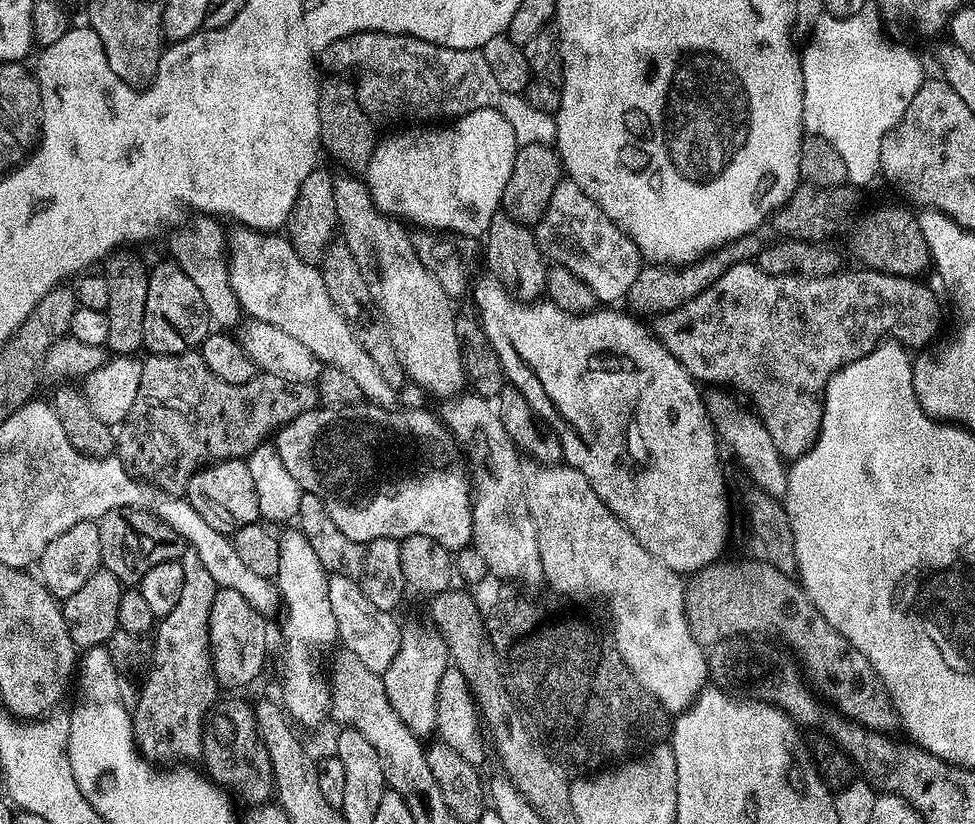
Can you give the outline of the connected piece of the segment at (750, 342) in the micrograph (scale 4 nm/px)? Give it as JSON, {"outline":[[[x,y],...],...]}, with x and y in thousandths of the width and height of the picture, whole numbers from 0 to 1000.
{"outline":[[[771,318],[754,320],[749,323],[749,328],[745,328],[745,333],[741,333],[741,337],[736,337],[736,342],[732,342],[724,352],[720,352],[720,357],[708,362],[697,374],[692,374],[689,379],[676,380],[672,385],[673,398],[671,397],[671,407],[680,422],[687,425],[687,430],[691,430],[691,434],[697,437],[697,443],[710,455],[711,461],[715,464],[723,461],[726,466],[752,466],[755,471],[764,471],[765,475],[772,476],[779,484],[778,508],[783,510],[790,532],[794,532],[794,541],[798,541],[801,555],[805,559],[811,561],[823,551],[827,551],[830,544],[833,542],[834,536],[837,535],[841,525],[841,512],[845,501],[843,489],[845,471],[849,466],[849,460],[861,447],[866,447],[880,434],[891,432],[897,425],[899,417],[911,409],[926,417],[932,425],[947,424],[952,420],[956,411],[958,411],[957,414],[961,411],[960,402],[964,398],[964,369],[960,365],[959,357],[950,346],[942,345],[943,341],[937,337],[914,335],[908,330],[895,330],[893,328],[881,328],[882,330],[866,329],[858,329],[855,335],[831,335],[826,337],[823,335],[786,333]]]}

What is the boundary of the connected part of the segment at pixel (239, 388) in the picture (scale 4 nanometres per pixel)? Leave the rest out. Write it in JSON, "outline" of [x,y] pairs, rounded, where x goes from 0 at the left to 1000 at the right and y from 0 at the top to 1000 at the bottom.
{"outline":[[[201,425],[181,431],[156,430],[150,434],[146,439],[141,482],[129,507],[120,518],[117,541],[119,551],[132,572],[175,602],[188,601],[195,580],[213,559],[253,555],[272,535],[270,532],[273,525],[284,523],[307,502],[316,501],[328,490],[324,466],[294,464],[287,455],[276,451],[265,451],[252,465],[229,464],[228,459],[216,453]]]}

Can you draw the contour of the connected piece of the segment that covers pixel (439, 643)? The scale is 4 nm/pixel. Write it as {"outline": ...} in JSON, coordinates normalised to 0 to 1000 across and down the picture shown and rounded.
{"outline":[[[418,752],[410,757],[410,788],[404,794],[404,803],[392,817],[396,833],[396,847],[400,847],[400,857],[404,857],[404,867],[421,881],[425,892],[435,896],[437,891],[447,887],[447,862],[449,859],[449,828],[453,828],[453,818],[462,809],[459,780],[446,757],[435,752]]]}

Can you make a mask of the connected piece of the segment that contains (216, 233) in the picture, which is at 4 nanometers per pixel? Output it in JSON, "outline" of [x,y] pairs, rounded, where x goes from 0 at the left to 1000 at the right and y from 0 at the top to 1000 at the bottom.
{"outline":[[[210,266],[209,277],[205,277],[202,282],[185,282],[189,279],[181,279],[175,283],[176,286],[176,311],[175,314],[181,322],[189,329],[191,337],[195,337],[195,342],[199,342],[199,347],[203,347],[204,354],[207,356],[207,367],[211,367],[211,376],[213,377],[213,387],[223,399],[238,400],[238,397],[245,391],[248,385],[248,375],[244,362],[240,354],[240,347],[236,340],[234,331],[234,292],[235,288],[230,286],[230,282],[226,278],[227,272],[223,266]]]}

